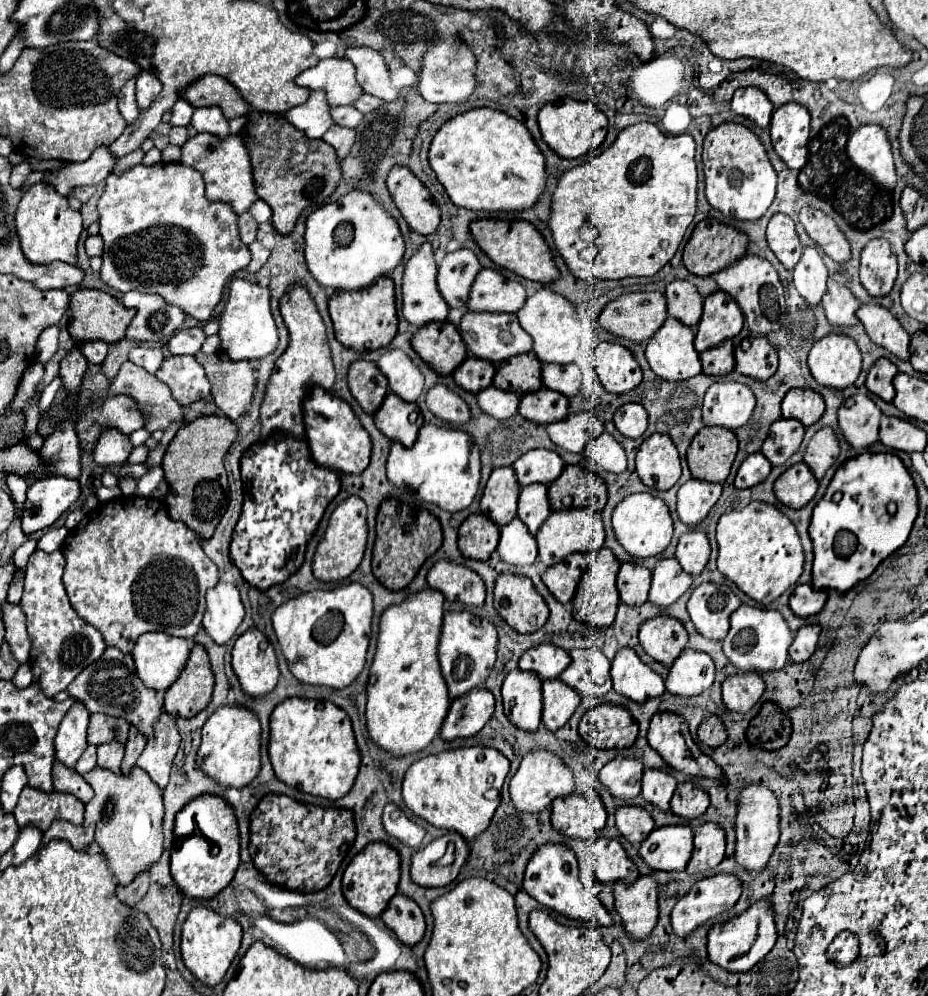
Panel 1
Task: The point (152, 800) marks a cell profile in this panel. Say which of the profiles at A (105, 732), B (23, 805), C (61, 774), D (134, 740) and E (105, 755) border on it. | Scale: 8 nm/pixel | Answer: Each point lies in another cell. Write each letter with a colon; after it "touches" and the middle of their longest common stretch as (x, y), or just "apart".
A: apart
B: touches (83, 813)
C: touches (91, 788)
D: touches (130, 771)
E: touches (108, 769)

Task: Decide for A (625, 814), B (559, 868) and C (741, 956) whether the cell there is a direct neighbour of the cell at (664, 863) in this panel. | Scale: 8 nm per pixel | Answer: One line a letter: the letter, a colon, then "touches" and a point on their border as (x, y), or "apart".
A: touches (648, 835)
B: apart
C: apart

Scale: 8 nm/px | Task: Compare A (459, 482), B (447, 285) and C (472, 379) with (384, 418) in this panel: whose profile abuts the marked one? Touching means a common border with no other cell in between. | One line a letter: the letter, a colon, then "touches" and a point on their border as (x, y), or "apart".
A: touches (414, 441)
B: apart
C: apart

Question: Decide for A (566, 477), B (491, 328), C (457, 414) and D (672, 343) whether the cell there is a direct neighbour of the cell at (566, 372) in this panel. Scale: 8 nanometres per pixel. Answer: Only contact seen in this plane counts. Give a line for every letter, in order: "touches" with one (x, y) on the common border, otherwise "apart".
A: apart
B: apart
C: apart
D: apart

